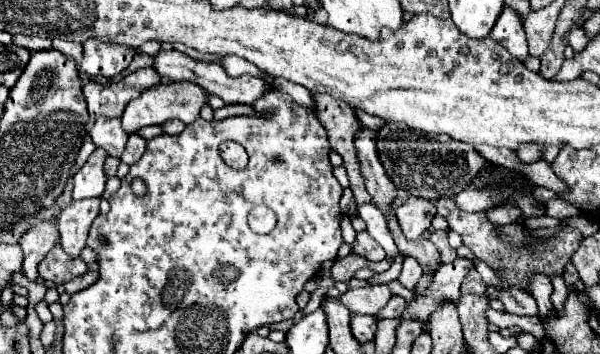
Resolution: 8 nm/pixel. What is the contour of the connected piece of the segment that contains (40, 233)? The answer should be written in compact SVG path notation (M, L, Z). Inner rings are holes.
M40 223L32 227L22 239L20 247L24 251L24 263L22 273L28 277L28 281L38 281L38 263L44 259L44 255L58 243L58 225L56 223Z

